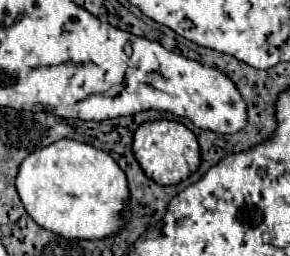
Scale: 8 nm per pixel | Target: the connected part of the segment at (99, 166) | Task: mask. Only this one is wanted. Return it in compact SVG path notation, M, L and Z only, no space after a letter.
M59 140L35 150L19 166L17 192L39 226L69 240L101 240L125 226L129 204L125 172L107 152L89 144Z

